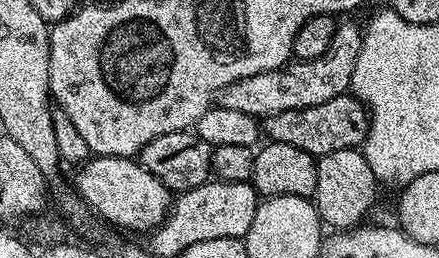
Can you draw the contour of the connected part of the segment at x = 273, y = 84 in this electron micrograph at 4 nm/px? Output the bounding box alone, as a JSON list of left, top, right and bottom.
[218,21,363,120]

